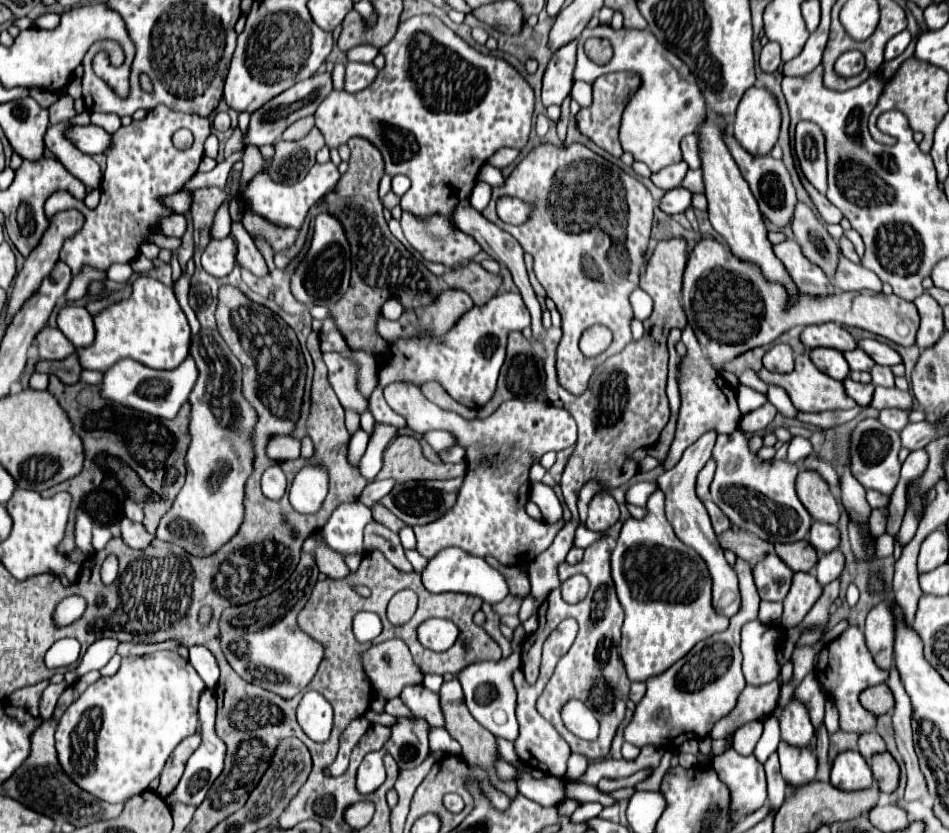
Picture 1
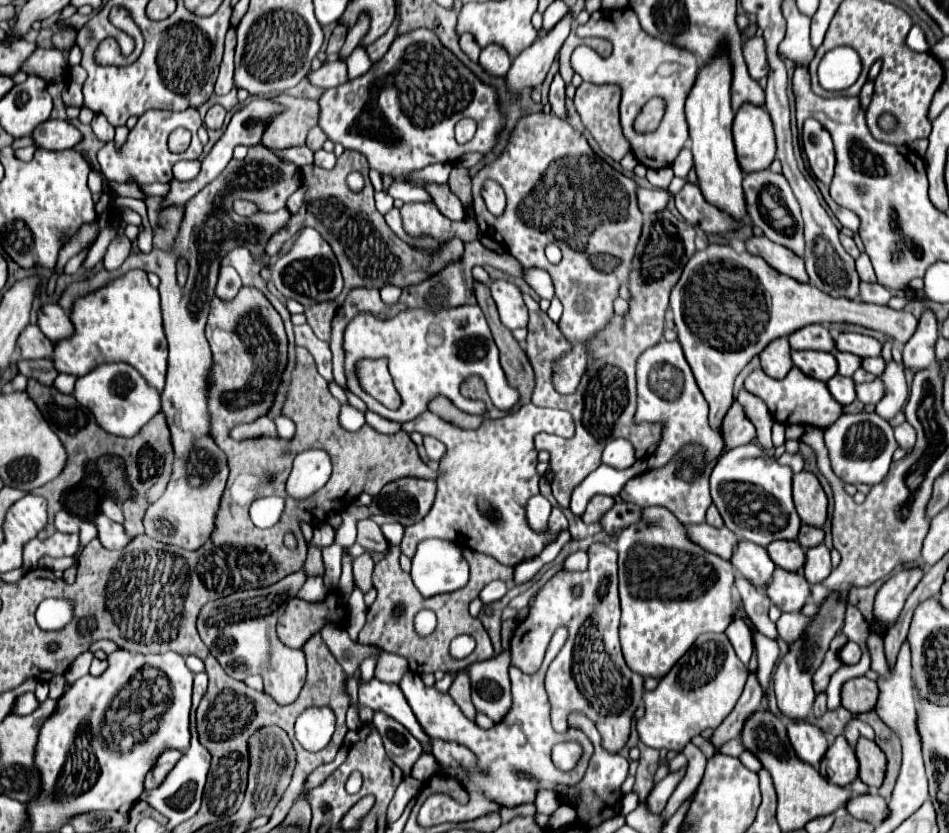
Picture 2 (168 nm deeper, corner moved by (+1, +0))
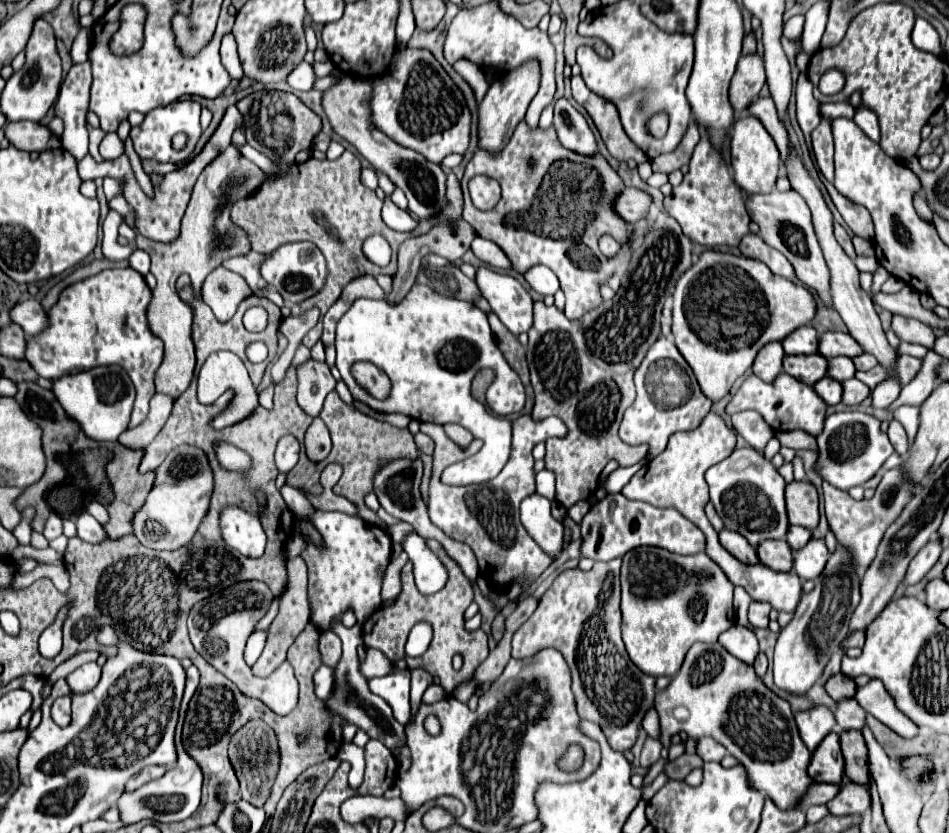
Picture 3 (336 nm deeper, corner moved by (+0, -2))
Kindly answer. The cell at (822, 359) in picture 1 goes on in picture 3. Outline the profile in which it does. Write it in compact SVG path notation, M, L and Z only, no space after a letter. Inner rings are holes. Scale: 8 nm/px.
M819 354L811 356L785 356L783 370L791 374L793 378L813 386L817 380L821 380L827 374L827 360Z

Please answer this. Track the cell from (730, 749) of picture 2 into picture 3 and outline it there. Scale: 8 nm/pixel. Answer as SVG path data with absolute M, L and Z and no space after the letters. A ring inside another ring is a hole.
M699 738L699 744L697 744L697 754L705 760L705 762L721 762L723 756L727 754L727 750L715 742L713 738Z

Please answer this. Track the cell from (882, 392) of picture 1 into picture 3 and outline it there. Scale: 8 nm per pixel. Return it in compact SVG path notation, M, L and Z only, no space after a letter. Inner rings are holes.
M857 378L843 382L843 404L847 404L847 406L861 404L865 398L869 398L869 394L871 394L869 386Z

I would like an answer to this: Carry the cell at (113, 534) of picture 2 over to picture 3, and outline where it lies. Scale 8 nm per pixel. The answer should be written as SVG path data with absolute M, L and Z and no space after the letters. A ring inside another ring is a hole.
M83 512L77 516L75 520L77 524L77 536L83 538L85 542L91 542L91 544L101 544L103 540L109 540L105 528L89 514L89 512Z

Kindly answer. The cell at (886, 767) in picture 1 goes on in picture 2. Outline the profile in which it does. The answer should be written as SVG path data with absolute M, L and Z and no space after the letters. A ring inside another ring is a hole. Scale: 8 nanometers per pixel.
M860 738L854 752L858 758L858 778L872 790L880 788L886 772L884 752L876 746L874 740L868 740L868 738Z

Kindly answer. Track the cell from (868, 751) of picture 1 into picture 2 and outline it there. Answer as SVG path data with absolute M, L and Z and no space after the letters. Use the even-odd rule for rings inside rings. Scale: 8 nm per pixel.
M856 716L852 718L852 722L848 722L846 724L846 730L844 730L844 738L848 740L848 744L850 746L854 746L854 742L858 742L858 738L860 736L866 736L866 738L874 738L874 730L866 724L866 722L862 722L862 720L858 720Z

